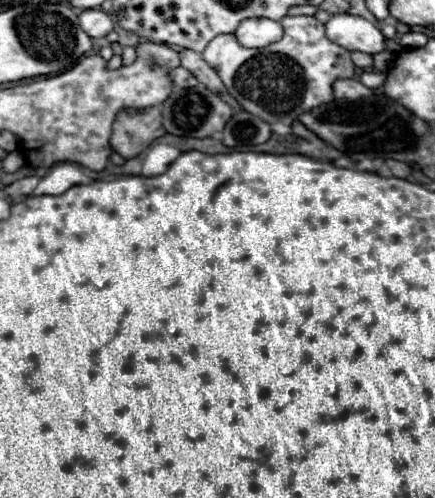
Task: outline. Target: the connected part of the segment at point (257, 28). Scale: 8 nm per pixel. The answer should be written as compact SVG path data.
M261 17L261 19L241 21L233 35L243 47L261 49L261 47L267 47L267 45L275 43L277 39L281 39L283 31L281 31L281 25L277 21Z

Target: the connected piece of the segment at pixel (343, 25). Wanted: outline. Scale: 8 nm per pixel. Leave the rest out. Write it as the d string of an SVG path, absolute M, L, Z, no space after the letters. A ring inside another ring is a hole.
M339 13L333 15L325 27L327 37L347 51L363 51L369 55L385 51L385 37L381 35L379 27L365 21L363 17Z

